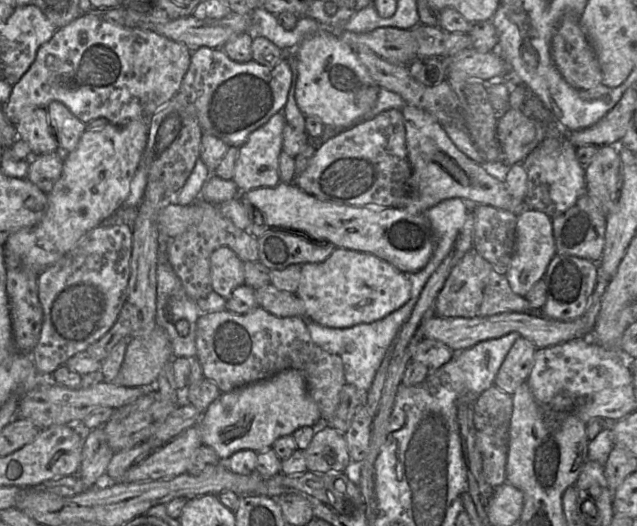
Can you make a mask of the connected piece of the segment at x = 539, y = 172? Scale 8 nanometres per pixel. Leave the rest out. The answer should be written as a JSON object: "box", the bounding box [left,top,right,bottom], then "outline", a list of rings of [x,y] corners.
{"box":[522,91,586,218],"outline":[[[527,91],[522,105],[523,113],[544,128],[541,142],[522,162],[527,173],[526,207],[555,218],[573,207],[579,196],[586,191],[585,168],[578,162],[576,148],[564,135],[564,129],[542,101]]]}

